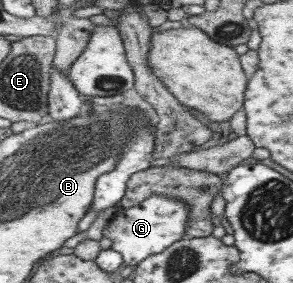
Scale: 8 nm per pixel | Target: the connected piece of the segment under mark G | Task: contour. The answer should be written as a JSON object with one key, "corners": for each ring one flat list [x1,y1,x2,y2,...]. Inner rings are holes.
{"corners":[[152,195,134,208,120,210,104,227,102,237,112,240,111,248,122,255,123,261,131,266,142,262,146,257,166,250,170,245,186,238,186,224,190,207,186,201,166,195]]}

